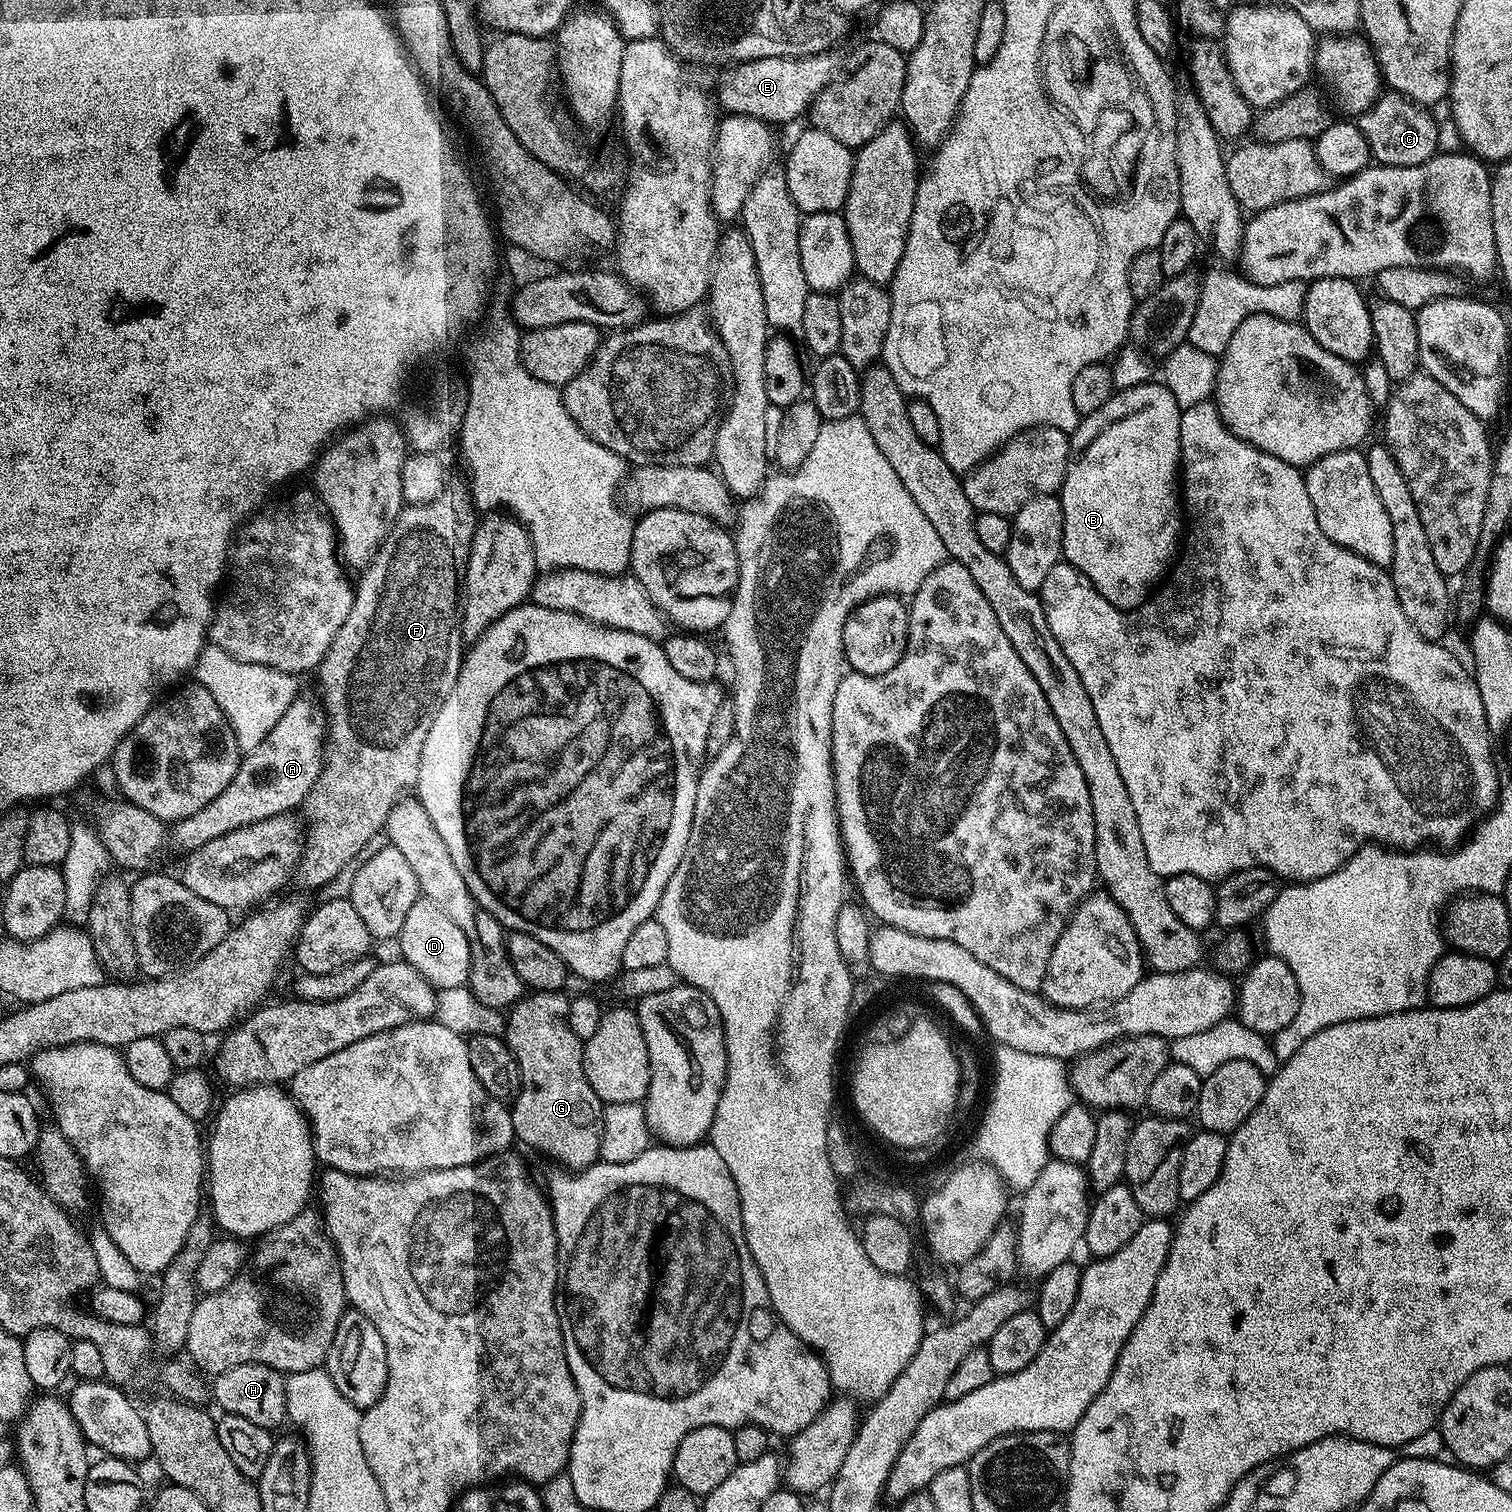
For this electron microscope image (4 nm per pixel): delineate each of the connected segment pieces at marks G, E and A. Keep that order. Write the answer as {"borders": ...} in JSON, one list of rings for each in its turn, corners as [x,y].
{"borders":[[[[563,991],[532,992],[531,994],[525,995],[523,998],[517,1000],[516,1003],[512,1005],[510,1011],[507,1013],[506,1023],[504,1026],[503,1039],[506,1041],[508,1049],[512,1051],[512,1053],[514,1054],[514,1058],[518,1062],[518,1070],[520,1071],[520,1089],[518,1090],[518,1094],[516,1095],[515,1100],[511,1101],[511,1104],[510,1104],[510,1111],[512,1114],[512,1134],[513,1134],[513,1137],[515,1137],[517,1141],[519,1141],[519,1143],[521,1140],[522,1143],[529,1144],[530,1147],[537,1148],[537,1150],[540,1152],[549,1152],[549,1154],[552,1155],[553,1158],[556,1159],[558,1163],[560,1163],[557,1165],[563,1166],[565,1169],[568,1169],[568,1170],[583,1170],[583,1169],[590,1167],[590,1165],[597,1163],[597,1161],[600,1160],[600,1126],[604,1118],[605,1105],[600,1103],[598,1094],[594,1094],[593,1088],[590,1087],[590,1082],[586,1082],[586,1070],[584,1069],[584,1041],[578,1038],[578,1034],[574,1034],[574,1030],[570,1030],[570,1022],[568,1021],[569,997],[567,995],[565,996],[564,995],[565,993]]],[[[815,52],[813,56],[781,54],[745,59],[724,86],[723,111],[753,116],[769,126],[788,124],[798,119],[811,109],[814,97],[834,79],[836,60],[830,52]]],[[[301,694],[278,718],[274,730],[254,746],[252,752],[241,759],[238,774],[198,814],[190,814],[190,818],[175,821],[170,828],[170,840],[181,844],[184,850],[201,848],[206,842],[214,842],[214,838],[222,838],[231,831],[250,826],[254,822],[262,822],[266,818],[274,818],[299,809],[304,803],[306,794],[318,782],[320,772],[325,766],[326,747],[326,712],[319,704],[307,700]]]]}

